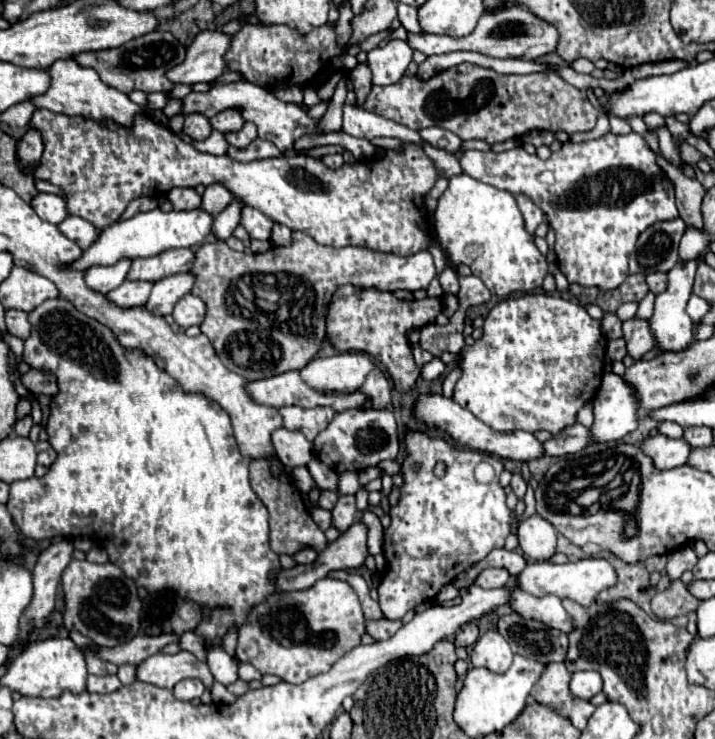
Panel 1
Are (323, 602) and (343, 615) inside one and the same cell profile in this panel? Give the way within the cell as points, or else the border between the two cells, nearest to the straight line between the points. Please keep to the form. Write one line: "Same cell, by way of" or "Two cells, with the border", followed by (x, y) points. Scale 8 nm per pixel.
Same cell, by way of (335, 599)

